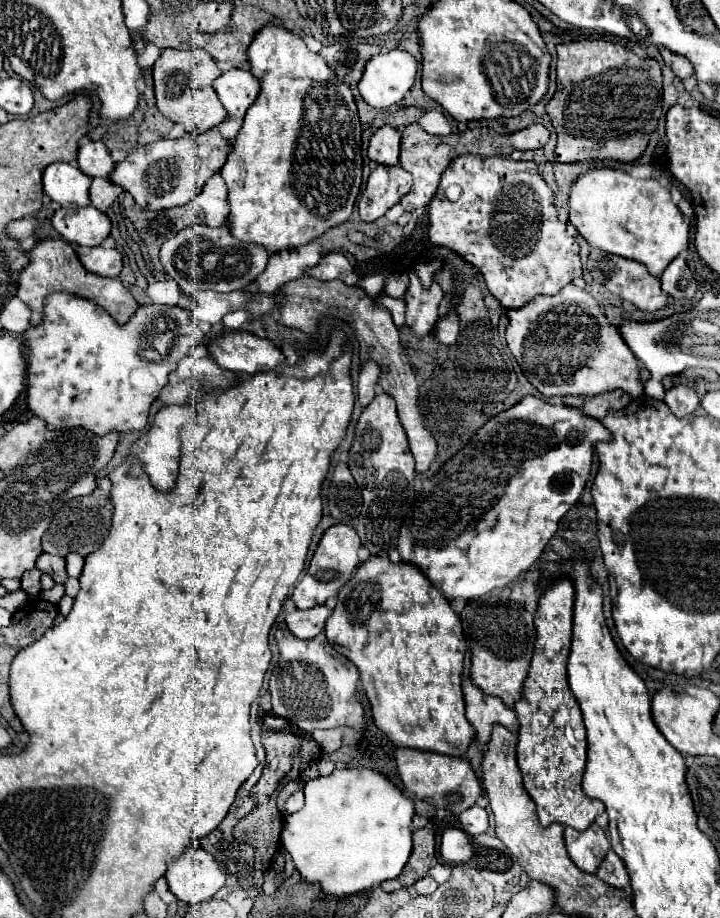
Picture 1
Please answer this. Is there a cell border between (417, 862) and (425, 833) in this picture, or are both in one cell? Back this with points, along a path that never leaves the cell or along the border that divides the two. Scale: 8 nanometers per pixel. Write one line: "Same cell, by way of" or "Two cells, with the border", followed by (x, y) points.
Same cell, by way of (420, 852)

